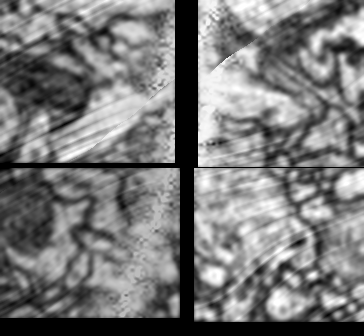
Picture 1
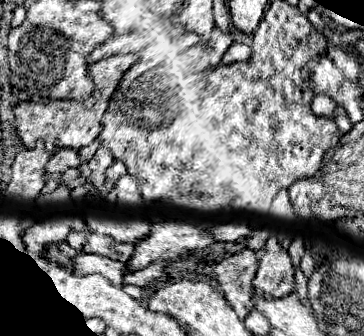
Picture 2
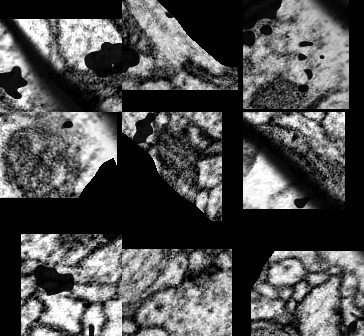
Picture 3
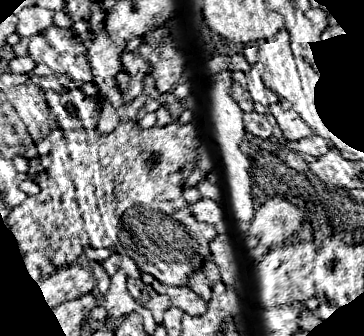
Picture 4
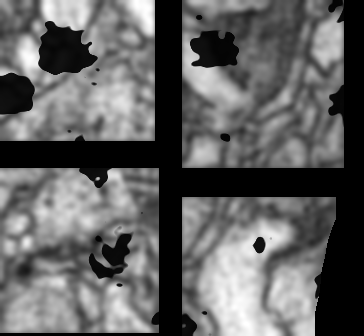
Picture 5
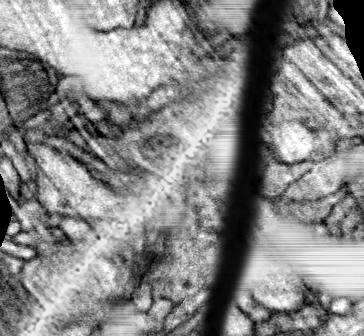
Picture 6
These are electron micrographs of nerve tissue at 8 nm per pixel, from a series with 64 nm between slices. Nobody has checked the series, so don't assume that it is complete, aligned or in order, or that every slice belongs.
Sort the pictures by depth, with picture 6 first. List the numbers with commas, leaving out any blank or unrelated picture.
6, 5, 3, 1, 2, 4

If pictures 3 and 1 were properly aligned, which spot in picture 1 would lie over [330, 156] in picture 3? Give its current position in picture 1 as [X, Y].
[21, 53]

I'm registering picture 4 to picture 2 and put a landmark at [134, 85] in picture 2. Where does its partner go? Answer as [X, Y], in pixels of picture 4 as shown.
[171, 254]

